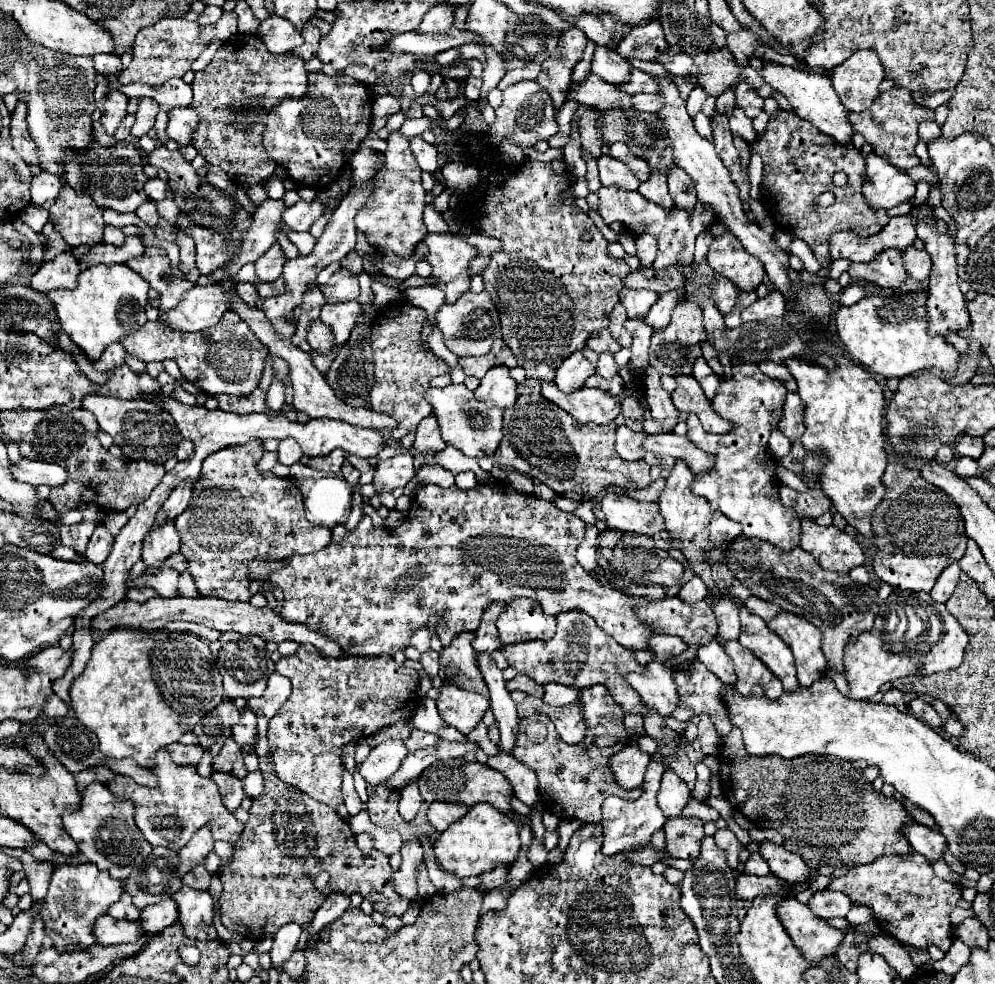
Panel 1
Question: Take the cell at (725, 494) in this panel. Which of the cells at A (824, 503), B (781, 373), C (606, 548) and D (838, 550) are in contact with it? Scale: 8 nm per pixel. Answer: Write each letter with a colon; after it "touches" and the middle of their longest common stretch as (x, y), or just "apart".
A: touches (788, 506)
B: touches (772, 378)
C: apart
D: touches (800, 532)

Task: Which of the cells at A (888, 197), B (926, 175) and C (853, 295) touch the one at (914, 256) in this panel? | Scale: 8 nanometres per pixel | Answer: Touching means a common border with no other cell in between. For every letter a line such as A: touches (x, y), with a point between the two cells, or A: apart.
A: apart
B: apart
C: apart

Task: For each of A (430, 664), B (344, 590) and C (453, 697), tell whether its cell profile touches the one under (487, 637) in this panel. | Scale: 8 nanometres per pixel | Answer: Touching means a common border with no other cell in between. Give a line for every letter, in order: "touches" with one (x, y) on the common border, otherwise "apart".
A: apart
B: touches (484, 611)
C: apart

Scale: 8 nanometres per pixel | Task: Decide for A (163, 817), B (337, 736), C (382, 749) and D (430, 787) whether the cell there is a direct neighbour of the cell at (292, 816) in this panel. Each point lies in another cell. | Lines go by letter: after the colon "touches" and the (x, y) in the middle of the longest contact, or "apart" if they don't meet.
A: touches (240, 835)
B: touches (276, 712)
C: apart
D: apart

